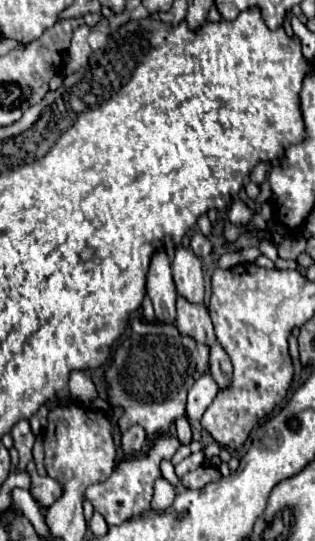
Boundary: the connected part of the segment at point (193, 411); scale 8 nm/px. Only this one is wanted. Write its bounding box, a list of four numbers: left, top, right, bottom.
[186,373,218,421]

